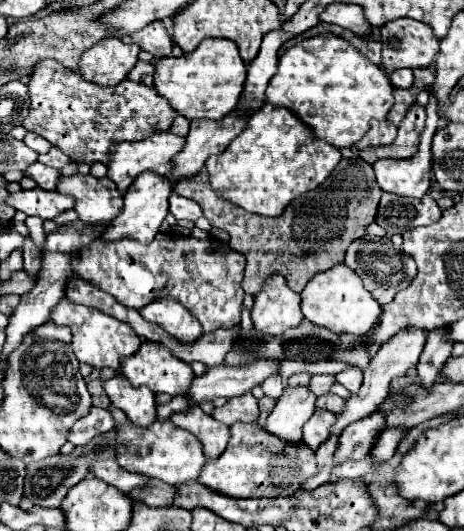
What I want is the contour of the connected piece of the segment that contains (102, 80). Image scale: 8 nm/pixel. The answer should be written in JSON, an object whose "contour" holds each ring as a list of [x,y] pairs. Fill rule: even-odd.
{"contour":[[[109,36],[83,52],[79,72],[85,80],[99,86],[117,86],[137,64],[139,52],[139,46],[125,44],[119,38]]]}

